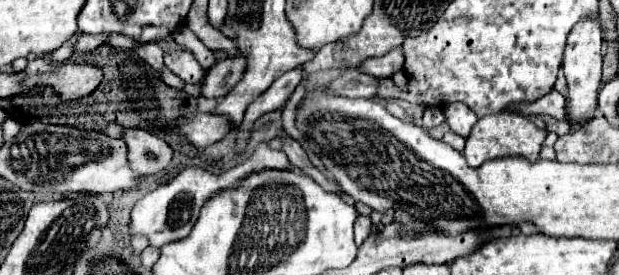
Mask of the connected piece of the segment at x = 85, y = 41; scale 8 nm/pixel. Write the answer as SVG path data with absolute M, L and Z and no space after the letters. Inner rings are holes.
M80 34L78 44L76 44L76 50L80 50L80 52L90 52L90 50L98 48L100 44L104 44L106 40L108 40L106 34L96 34L96 36L92 36L92 34Z

